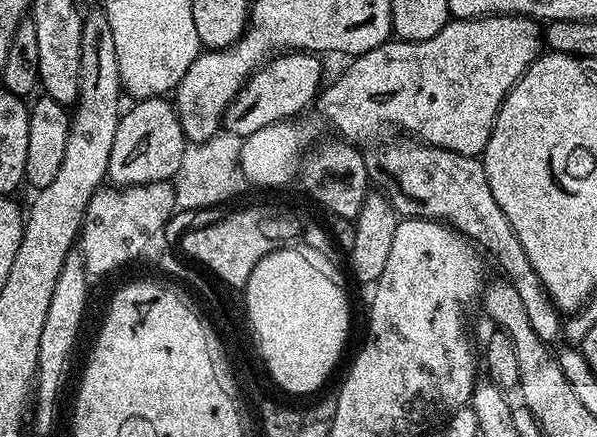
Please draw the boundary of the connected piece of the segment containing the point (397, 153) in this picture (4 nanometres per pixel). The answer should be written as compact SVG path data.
M424 144L416 145L420 146L392 146L388 150L386 197L394 204L397 215L447 220L461 235L481 242L496 257L497 264L506 272L507 280L517 289L530 326L538 338L545 342L558 338L562 330L559 311L550 301L539 276L532 271L530 256L526 256L526 248L522 248L510 220L506 220L498 200L494 200L494 192L483 165L475 157L466 154L453 154L450 150L429 148Z

